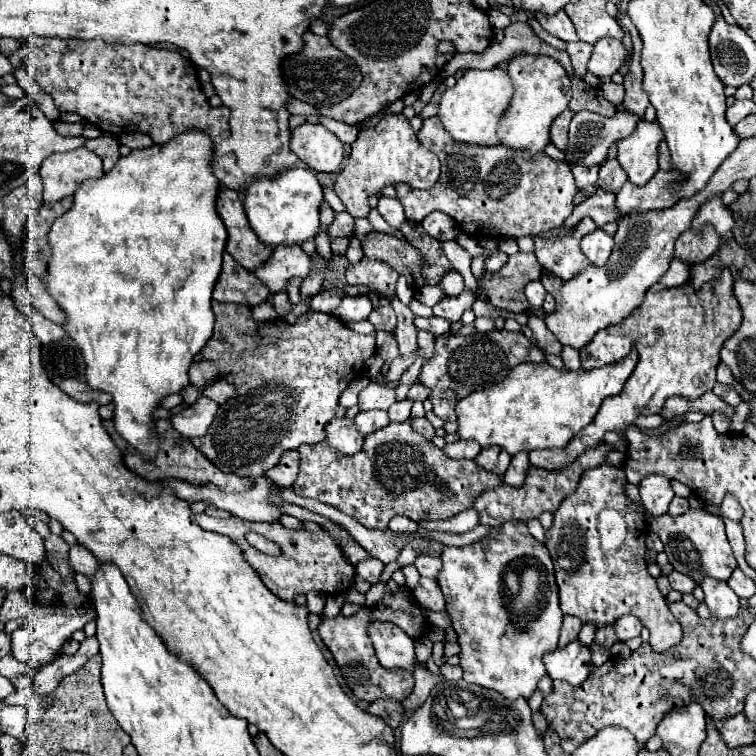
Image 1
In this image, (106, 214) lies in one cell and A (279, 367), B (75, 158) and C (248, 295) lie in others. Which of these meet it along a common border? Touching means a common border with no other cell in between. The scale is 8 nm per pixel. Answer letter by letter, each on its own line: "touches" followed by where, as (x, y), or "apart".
A: touches (213, 325)
B: touches (87, 179)
C: touches (218, 274)

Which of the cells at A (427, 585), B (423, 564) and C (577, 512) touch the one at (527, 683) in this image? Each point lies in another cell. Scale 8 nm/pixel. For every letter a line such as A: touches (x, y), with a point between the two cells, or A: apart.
A: touches (443, 594)
B: touches (441, 568)
C: touches (554, 577)

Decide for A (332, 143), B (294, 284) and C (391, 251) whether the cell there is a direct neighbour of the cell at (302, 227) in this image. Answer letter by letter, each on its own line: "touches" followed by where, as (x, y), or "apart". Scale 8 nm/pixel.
A: touches (308, 167)
B: apart
C: apart

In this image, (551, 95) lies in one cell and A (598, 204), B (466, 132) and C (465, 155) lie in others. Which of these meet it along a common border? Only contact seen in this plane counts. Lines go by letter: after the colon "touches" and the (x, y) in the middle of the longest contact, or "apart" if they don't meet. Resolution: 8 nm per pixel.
A: apart
B: touches (508, 105)
C: touches (521, 149)

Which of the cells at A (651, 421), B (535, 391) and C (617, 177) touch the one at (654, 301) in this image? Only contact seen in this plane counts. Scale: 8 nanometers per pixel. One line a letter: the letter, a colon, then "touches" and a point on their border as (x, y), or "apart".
A: touches (645, 414)
B: touches (624, 382)
C: apart

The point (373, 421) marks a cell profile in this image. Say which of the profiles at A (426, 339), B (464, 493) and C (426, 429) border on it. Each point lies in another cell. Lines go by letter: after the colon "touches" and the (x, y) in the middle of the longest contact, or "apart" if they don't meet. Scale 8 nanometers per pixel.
A: apart
B: touches (377, 429)
C: apart

